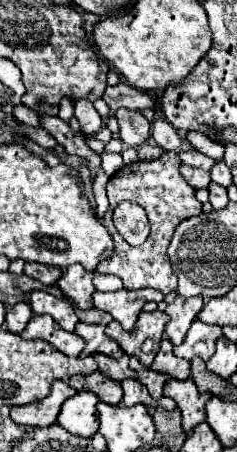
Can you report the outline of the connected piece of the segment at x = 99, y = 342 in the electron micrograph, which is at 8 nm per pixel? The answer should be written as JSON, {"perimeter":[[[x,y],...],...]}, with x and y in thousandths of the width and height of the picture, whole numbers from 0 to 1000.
{"perimeter":[[[329,712],[321,739],[338,739],[363,752],[363,770],[346,774],[346,788],[380,788],[397,779],[430,779],[473,792],[515,792],[523,774],[447,739],[447,721],[430,717],[354,717]]]}

